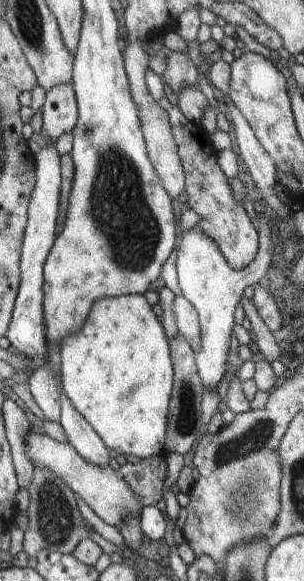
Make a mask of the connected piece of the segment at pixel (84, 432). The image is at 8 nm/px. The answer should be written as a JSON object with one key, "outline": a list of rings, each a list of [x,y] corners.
{"outline":[[[61,385],[61,418],[59,423],[65,431],[68,443],[92,465],[105,468],[110,461],[108,448],[92,426],[74,409],[72,402],[64,395]]]}

